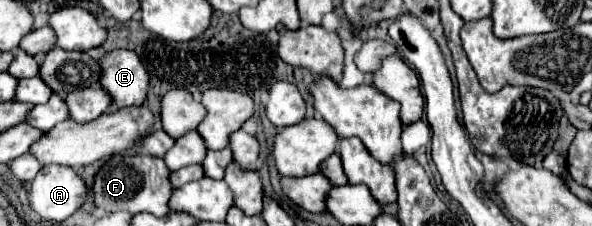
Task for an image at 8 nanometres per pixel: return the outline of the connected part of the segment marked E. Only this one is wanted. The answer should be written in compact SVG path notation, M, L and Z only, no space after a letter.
M113 50L101 58L101 86L111 94L117 108L139 106L147 98L149 74L141 58L131 50Z

